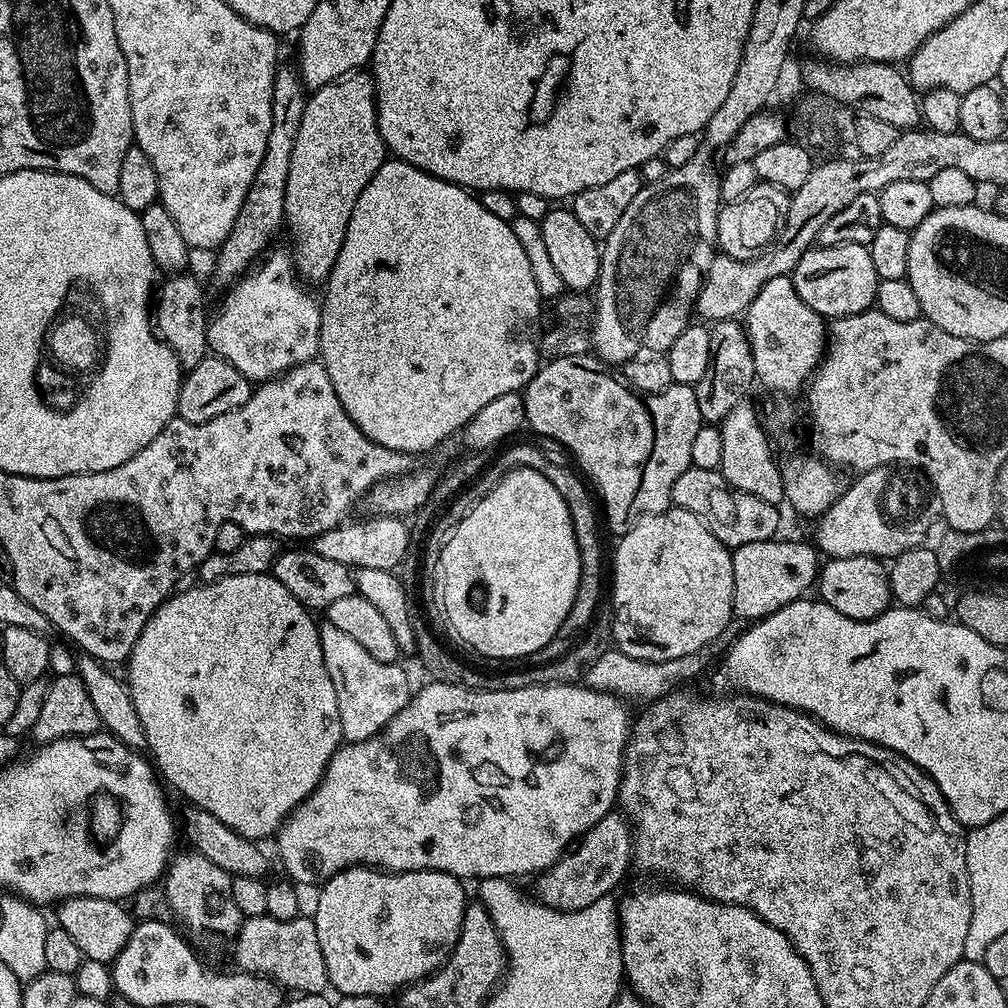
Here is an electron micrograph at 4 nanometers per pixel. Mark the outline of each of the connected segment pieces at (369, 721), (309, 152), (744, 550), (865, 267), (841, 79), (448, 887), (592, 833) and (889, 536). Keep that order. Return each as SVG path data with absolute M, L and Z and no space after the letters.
M324 622L319 629L326 674L330 674L330 682L334 682L334 695L338 697L338 718L342 718L344 740L357 744L374 738L414 695L414 688L408 685L403 663L378 662L356 639L338 630L338 626Z
M367 71L350 72L307 97L302 126L294 138L294 154L290 154L284 202L286 228L292 231L292 263L301 281L312 286L327 281L338 250L342 250L354 202L385 159L376 117L376 83Z
M773 538L762 542L746 542L746 546L731 549L734 566L734 602L732 615L737 621L765 620L790 602L801 599L808 587L818 580L818 552L811 543Z
M862 244L808 248L806 254L798 258L798 266L794 266L791 278L794 290L798 290L798 298L825 318L869 311L876 303L876 291L881 281L867 247Z
M816 58L813 64L808 64L804 68L804 84L812 92L817 92L820 96L825 96L828 100L833 100L836 104L845 104L848 108L857 108L857 113L878 118L882 122L890 122L898 130L912 130L921 123L920 114L921 97L917 89L913 88L912 81L908 79L903 71L899 72L896 64L883 64L873 60L862 60L854 64L837 64L831 60Z
M367 866L347 868L325 880L319 889L314 919L329 985L336 987L340 996L385 998L437 972L460 937L466 907L463 887L459 876L445 872L386 872Z
M623 811L607 812L592 829L580 837L571 851L560 857L557 864L535 877L535 895L546 906L569 912L582 910L590 906L590 902L598 902L598 898L615 893L615 888L623 882L624 875L628 872L628 864L630 868L633 861L633 831L633 825Z
M879 469L861 473L817 519L814 544L823 555L826 554L825 557L870 556L890 560L925 541L925 530L912 525L910 520L912 514L922 508L919 484L902 478L886 485L884 492L880 492L880 475Z

